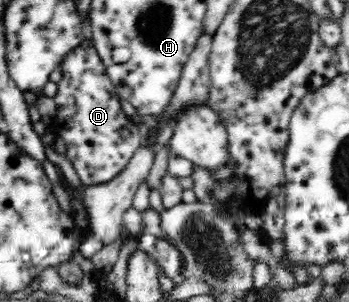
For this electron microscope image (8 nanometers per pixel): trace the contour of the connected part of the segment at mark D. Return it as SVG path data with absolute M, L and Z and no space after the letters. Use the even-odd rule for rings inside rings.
M81 42L65 54L60 66L62 80L57 82L54 96L57 115L53 123L58 136L67 144L67 157L81 183L101 185L117 179L129 161L142 148L143 137L132 118L125 115L118 103L119 96L107 76L104 64L93 42Z

